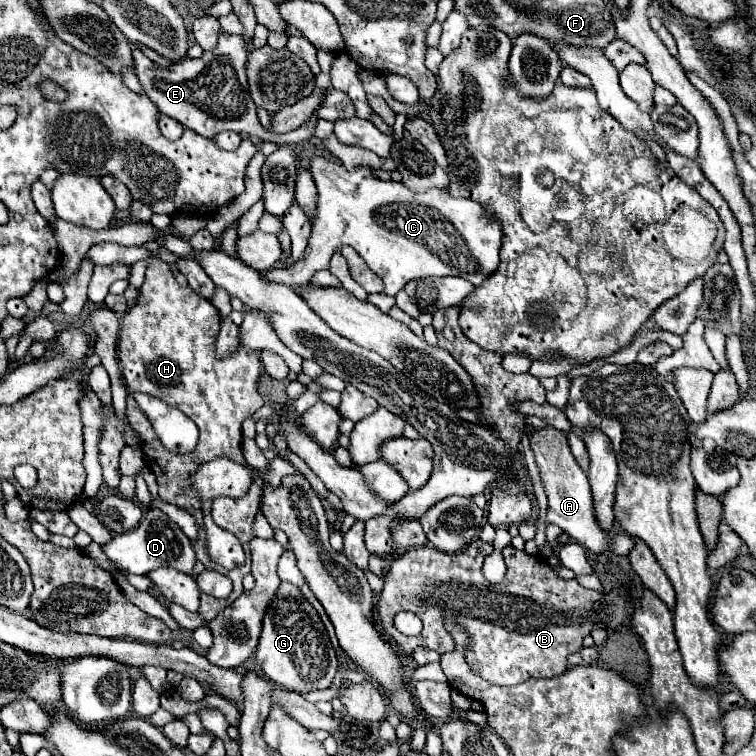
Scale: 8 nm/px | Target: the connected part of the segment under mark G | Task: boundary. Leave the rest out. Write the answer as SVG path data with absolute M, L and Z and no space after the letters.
M279 584L273 600L269 602L255 658L267 680L289 690L325 690L331 686L339 668L335 650L317 610L293 584Z

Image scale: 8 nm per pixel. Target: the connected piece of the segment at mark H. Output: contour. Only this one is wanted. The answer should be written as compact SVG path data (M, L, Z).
M149 258L145 282L139 288L137 304L125 312L119 330L119 358L123 378L129 392L145 392L163 400L165 404L187 414L199 428L197 448L189 454L169 452L157 436L139 434L147 468L155 474L159 484L159 498L175 504L175 494L191 488L189 474L203 462L219 456L237 464L245 464L241 442L241 424L247 416L264 405L257 392L257 378L263 372L259 351L241 346L237 354L219 358L215 340L219 334L219 314L207 298L193 292L189 286L179 286L169 264Z

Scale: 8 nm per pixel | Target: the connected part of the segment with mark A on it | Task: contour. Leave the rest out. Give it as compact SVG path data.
M545 426L529 434L529 444L535 454L537 466L541 470L541 482L545 486L545 494L549 500L547 522L557 524L565 534L569 534L573 540L577 540L581 546L589 548L595 554L607 552L607 542L613 538L613 532L603 532L595 520L589 480L587 474L577 466L569 450L567 436L553 426Z

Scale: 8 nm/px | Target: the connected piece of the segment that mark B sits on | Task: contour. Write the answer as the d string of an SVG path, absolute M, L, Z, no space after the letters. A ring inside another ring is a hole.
M473 540L465 550L457 554L445 554L439 550L433 550L429 546L413 548L405 552L403 556L395 558L391 562L389 572L385 574L385 588L383 594L379 594L379 616L383 630L389 630L389 636L393 636L393 642L403 650L405 654L411 654L417 646L425 646L435 650L437 654L451 652L455 648L453 638L449 638L443 618L453 618L461 626L465 626L471 634L469 642L469 666L473 672L481 674L485 680L493 684L513 686L519 682L525 682L529 678L553 678L567 670L567 656L581 650L581 640L595 628L601 626L605 630L613 630L621 626L627 618L627 600L621 592L613 590L609 594L595 592L589 588L583 588L577 580L563 580L559 578L541 556L525 554L523 550L517 550L515 546L503 548L503 558L507 564L507 576L501 584L489 584L483 574L483 558L493 552L491 544L485 544L483 540ZM407 610L415 612L423 620L423 632L417 634L417 638L403 636L395 624L393 618L397 612Z

